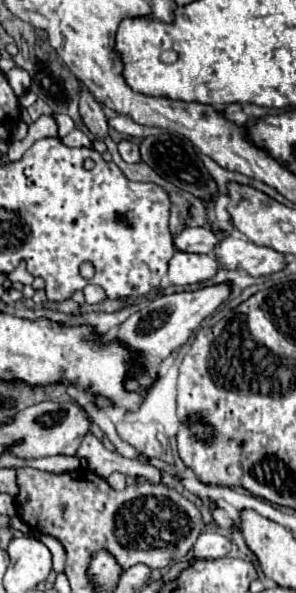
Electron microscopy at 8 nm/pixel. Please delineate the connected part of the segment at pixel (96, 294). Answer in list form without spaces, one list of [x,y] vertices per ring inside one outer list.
[[[87,284],[83,288],[83,294],[85,294],[85,302],[87,304],[99,304],[99,302],[107,300],[105,290],[101,290],[101,286],[95,286],[95,284]]]

